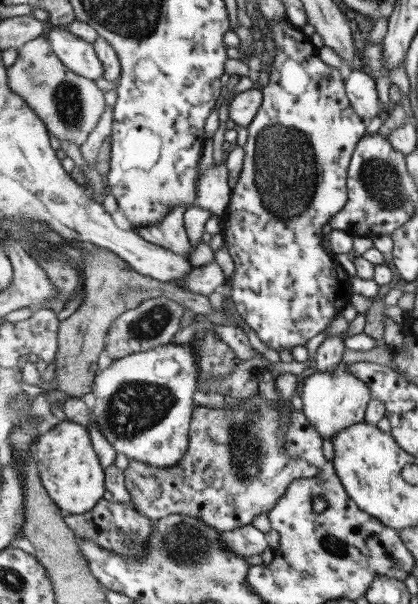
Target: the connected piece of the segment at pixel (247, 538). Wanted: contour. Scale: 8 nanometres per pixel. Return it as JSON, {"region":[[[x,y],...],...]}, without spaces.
{"region":[[[253,525],[224,532],[222,539],[224,539],[230,551],[245,558],[251,557],[252,555],[259,556],[265,549],[269,549],[269,543],[265,539],[265,533]]]}

